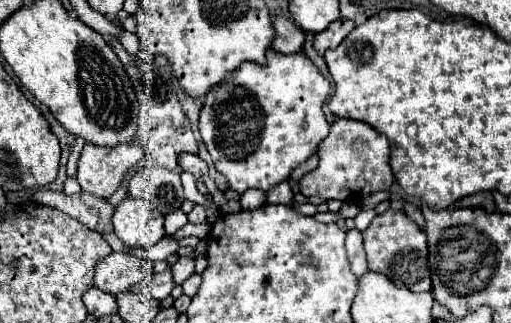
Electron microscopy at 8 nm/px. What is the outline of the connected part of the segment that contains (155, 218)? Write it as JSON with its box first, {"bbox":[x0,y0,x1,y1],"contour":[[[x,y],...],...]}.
{"bbox":[114,196,164,248],"contour":[[[126,196],[114,212],[114,234],[130,248],[152,248],[164,234],[164,216],[148,200]]]}

